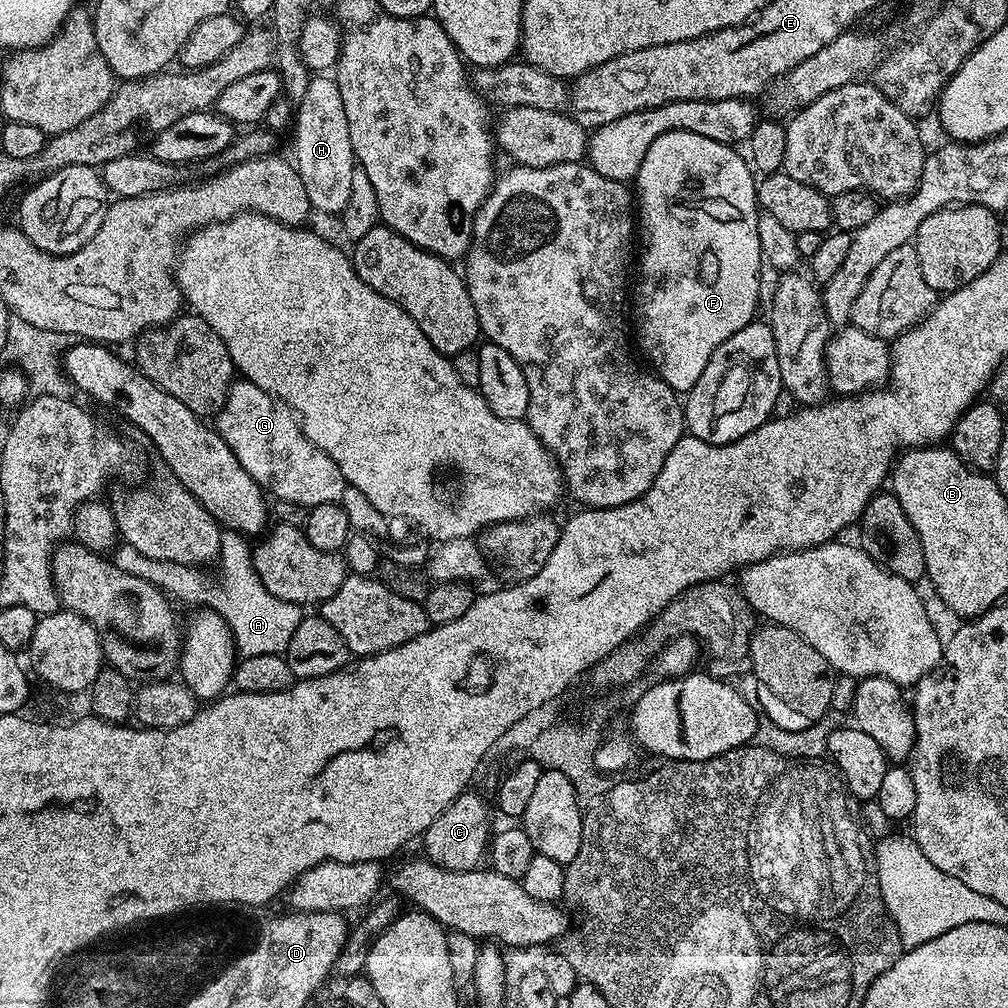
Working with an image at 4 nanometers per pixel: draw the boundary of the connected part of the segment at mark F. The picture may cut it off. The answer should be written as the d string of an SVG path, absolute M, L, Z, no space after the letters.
M682 131L663 133L651 142L634 179L639 204L638 224L639 227L640 224L644 227L644 253L640 256L640 321L634 324L634 328L635 331L636 328L640 331L640 348L648 355L647 363L651 371L677 394L687 394L694 386L694 382L702 378L702 370L706 370L706 362L710 354L714 354L714 350L718 350L718 346L722 346L722 342L726 342L730 334L742 330L742 326L751 324L757 315L756 303L760 300L760 268L762 269L758 238L758 222L762 215L758 207L758 180L749 161L741 153L740 157L735 150L737 149L731 143L723 144L713 138L702 137L700 134Z

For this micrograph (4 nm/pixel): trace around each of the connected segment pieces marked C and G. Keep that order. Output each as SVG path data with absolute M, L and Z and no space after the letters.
M466 790L430 826L425 830L422 837L424 843L423 855L427 859L433 860L438 866L446 870L455 872L475 872L481 867L480 859L485 859L490 843L490 837L493 835L492 816L493 809L473 790Z
M240 378L228 387L224 404L215 413L214 427L226 446L234 450L234 458L242 462L242 470L246 470L269 497L298 502L309 509L319 504L335 504L344 493L346 481L334 458L306 438L291 408L249 380Z

